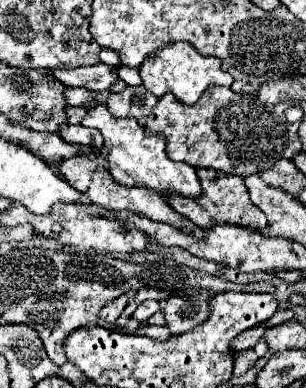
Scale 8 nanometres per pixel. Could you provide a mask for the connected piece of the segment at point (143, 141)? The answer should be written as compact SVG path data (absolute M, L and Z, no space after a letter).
M96 105L84 119L84 127L96 127L104 141L106 141L106 151L108 151L108 171L118 183L126 185L126 179L132 179L132 185L138 187L148 187L156 191L158 195L172 195L178 193L188 199L198 199L202 195L202 185L200 177L196 175L196 169L190 167L188 163L176 163L168 159L164 151L164 135L144 135L144 129L136 119L114 119L104 105Z

